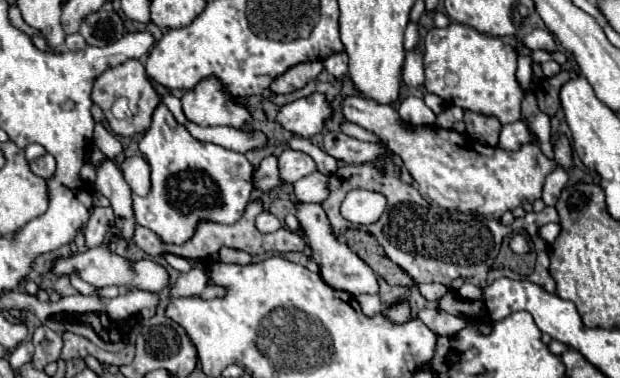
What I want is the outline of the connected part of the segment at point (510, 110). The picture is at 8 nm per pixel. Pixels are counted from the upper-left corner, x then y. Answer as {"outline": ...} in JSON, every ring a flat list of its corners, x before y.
{"outline":[[451,22,447,28,431,28,425,36,423,64,425,64,425,88,431,94,441,96,447,104,461,106,463,110,477,110,481,114,493,114,495,118,499,118,501,124,521,120,521,100,525,94,515,80,517,52,505,38,493,38,457,22]]}

